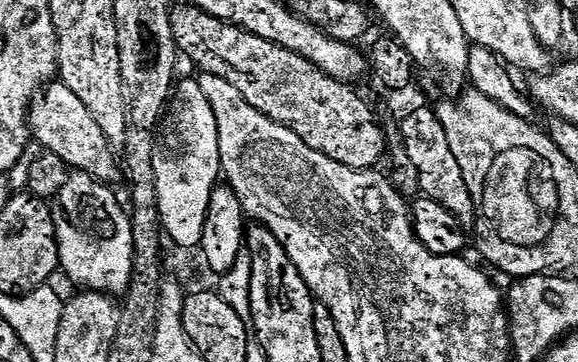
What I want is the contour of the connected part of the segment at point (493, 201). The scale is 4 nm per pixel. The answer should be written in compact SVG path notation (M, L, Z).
M510 149L498 155L486 175L478 199L480 213L496 219L498 227L502 230L501 239L521 245L540 243L549 233L548 227L543 224L538 226L538 215L534 209L536 203L528 199L528 193L526 193L526 175L528 175L530 163L532 163L530 149Z

